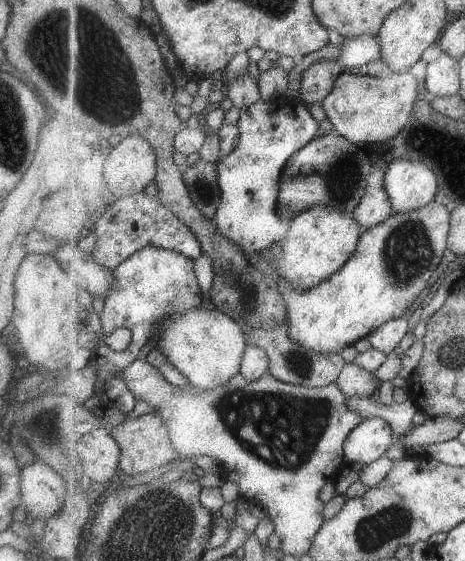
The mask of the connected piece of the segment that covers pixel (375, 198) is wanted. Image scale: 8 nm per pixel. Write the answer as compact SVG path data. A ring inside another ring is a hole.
M385 183L369 187L364 196L364 201L356 208L354 213L355 218L363 225L364 232L392 217L395 214L395 209L385 189Z

